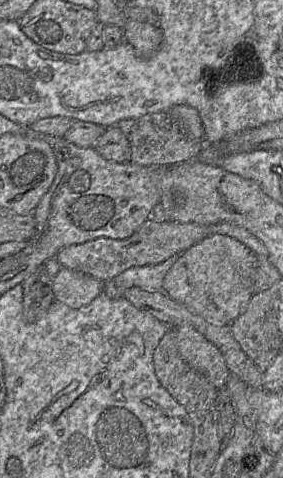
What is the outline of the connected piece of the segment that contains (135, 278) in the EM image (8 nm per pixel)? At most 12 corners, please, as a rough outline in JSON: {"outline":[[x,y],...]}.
{"outline":[[179,256],[131,267],[111,281],[123,288],[163,291],[164,277]]}

